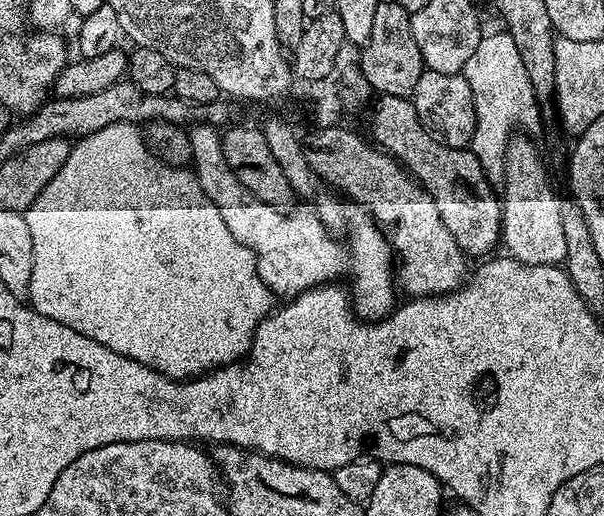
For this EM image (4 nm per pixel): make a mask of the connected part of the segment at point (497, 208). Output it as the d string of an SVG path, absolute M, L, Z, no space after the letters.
M379 95L374 101L370 140L395 158L426 189L445 227L449 227L449 235L457 239L457 247L461 247L468 258L483 259L494 254L503 235L503 203L500 194L491 190L492 182L477 155L470 148L453 147L430 129L423 128L414 100L397 95Z

